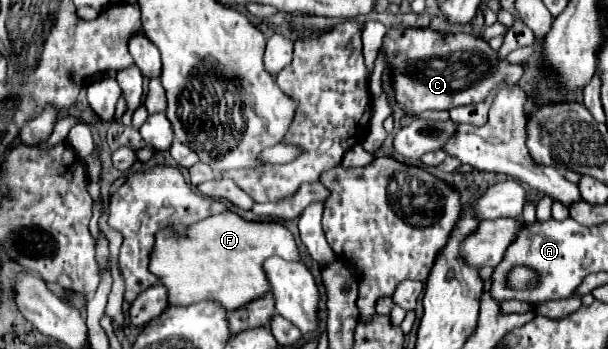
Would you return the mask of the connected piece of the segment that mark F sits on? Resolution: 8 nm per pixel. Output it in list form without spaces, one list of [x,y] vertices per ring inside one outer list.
[[[220,212],[194,222],[184,232],[176,232],[174,228],[158,232],[150,256],[150,272],[166,286],[168,300],[174,306],[214,300],[226,310],[236,310],[270,290],[262,270],[266,256],[300,260],[294,238],[282,224],[248,222],[234,212]]]

